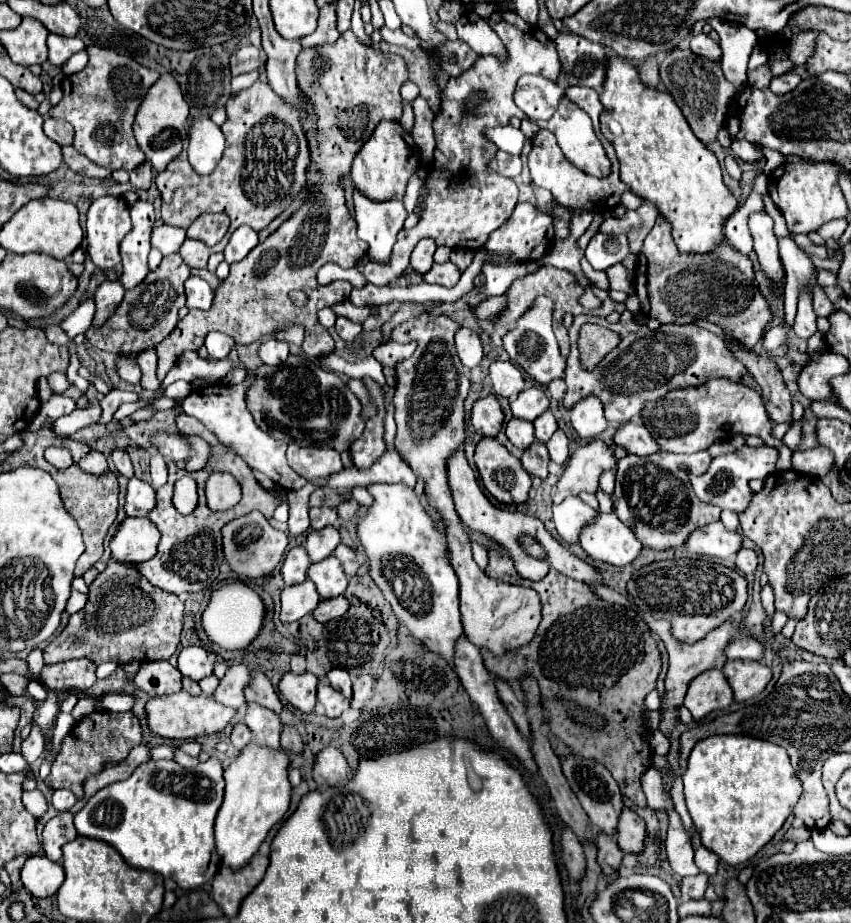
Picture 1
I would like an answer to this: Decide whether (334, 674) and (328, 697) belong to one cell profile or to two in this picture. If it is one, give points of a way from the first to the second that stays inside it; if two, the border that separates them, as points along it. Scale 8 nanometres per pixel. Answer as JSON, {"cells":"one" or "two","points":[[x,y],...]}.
{"cells":"two","points":[[327,681],[328,684],[331,684],[331,687],[339,691],[341,695],[350,698]]}

